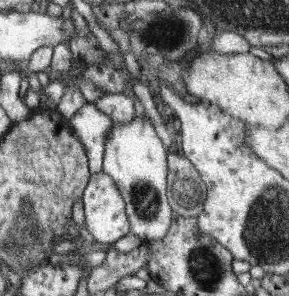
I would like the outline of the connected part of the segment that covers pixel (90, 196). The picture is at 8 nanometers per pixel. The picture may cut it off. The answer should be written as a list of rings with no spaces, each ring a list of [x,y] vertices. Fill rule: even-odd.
[[[104,172],[93,174],[81,201],[84,227],[96,242],[114,244],[131,232],[124,197],[112,176]]]

